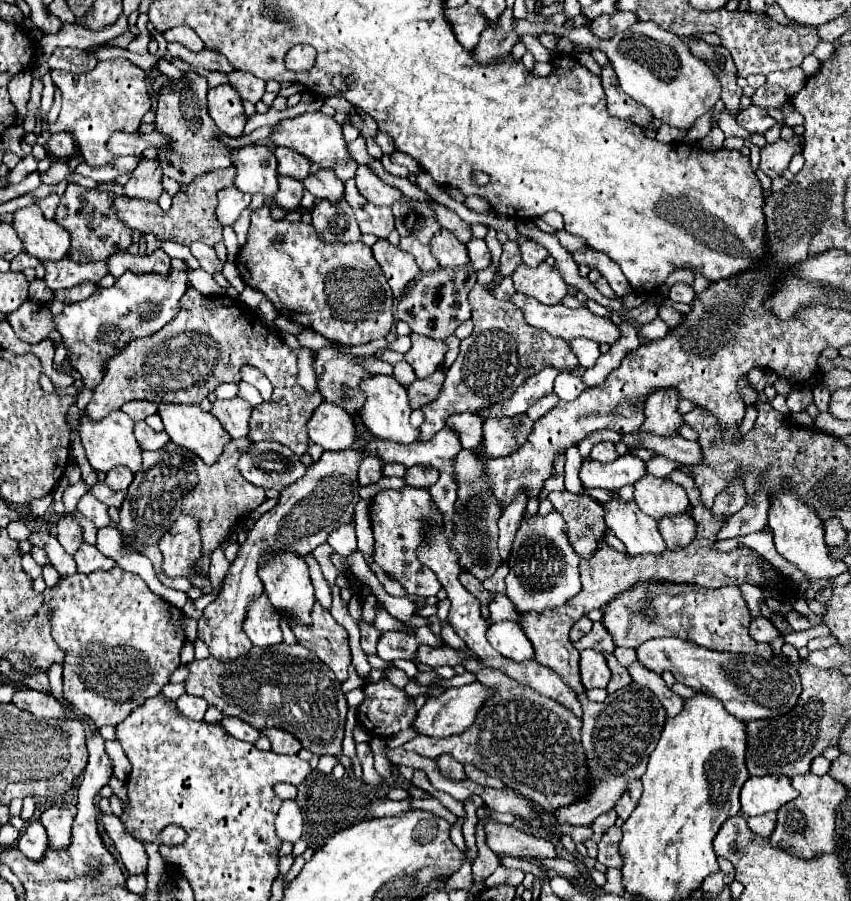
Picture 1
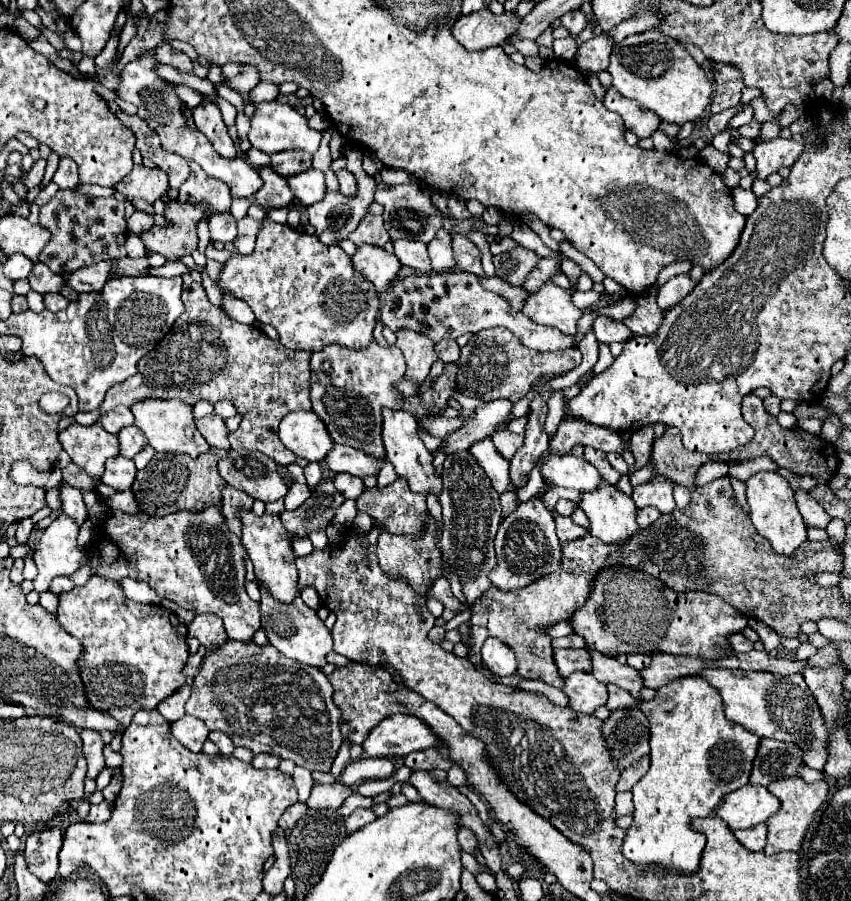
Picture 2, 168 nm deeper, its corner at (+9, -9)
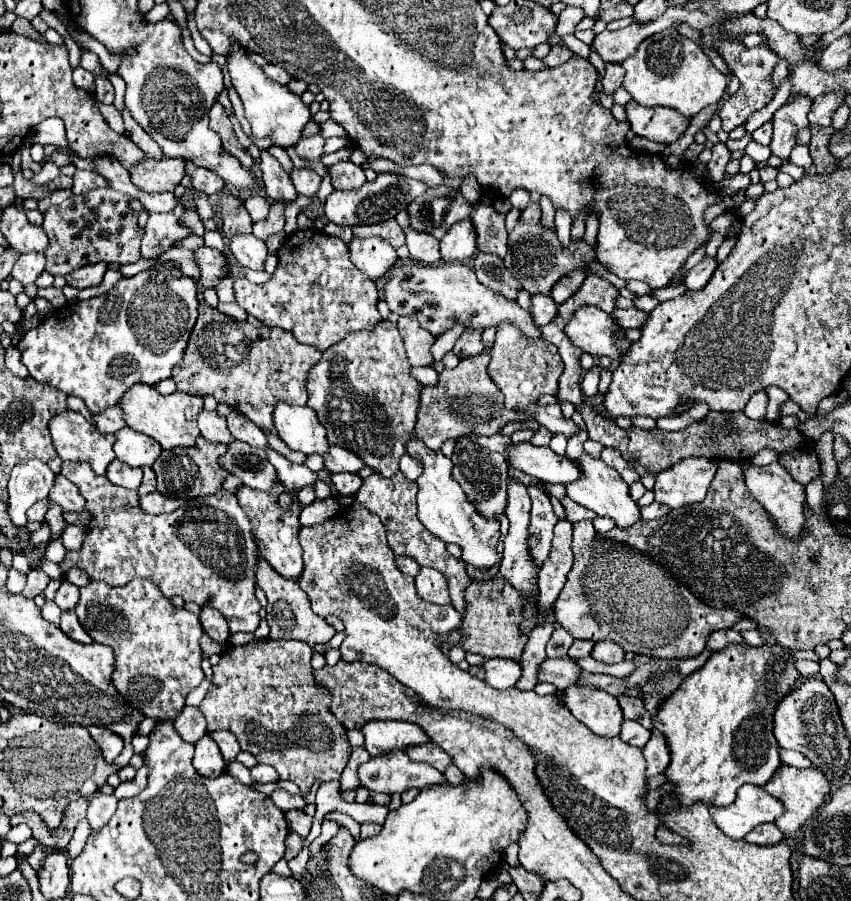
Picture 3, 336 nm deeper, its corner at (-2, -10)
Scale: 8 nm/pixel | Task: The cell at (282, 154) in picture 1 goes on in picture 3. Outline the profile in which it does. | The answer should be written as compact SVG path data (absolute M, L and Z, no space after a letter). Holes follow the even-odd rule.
M314 135L314 137L304 137L300 139L300 143L296 143L296 153L300 159L306 161L320 161L322 157L322 147L324 147L324 137L322 135Z

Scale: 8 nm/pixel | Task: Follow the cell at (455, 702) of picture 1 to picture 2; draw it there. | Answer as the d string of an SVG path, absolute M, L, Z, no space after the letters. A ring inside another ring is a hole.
M393 714L381 720L375 730L369 730L369 738L361 744L363 754L369 758L393 758L407 756L415 750L439 746L433 730L415 716Z

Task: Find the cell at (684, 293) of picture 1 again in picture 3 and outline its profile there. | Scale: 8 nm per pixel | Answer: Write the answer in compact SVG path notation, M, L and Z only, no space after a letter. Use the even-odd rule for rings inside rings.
M702 259L696 267L692 267L684 279L686 285L686 293L688 291L700 291L712 277L712 273L716 271L716 261L714 259Z

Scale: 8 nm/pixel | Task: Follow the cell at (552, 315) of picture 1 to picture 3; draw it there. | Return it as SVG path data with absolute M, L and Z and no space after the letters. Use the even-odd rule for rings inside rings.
M416 263L396 265L388 275L384 299L390 305L392 313L416 319L432 335L442 335L456 323L464 325L466 329L482 331L488 327L496 327L502 321L510 321L522 331L522 335L530 339L542 339L540 327L534 323L532 315L526 309L522 309L516 301L506 299L504 295L486 289L476 279L474 271L462 263L442 263L436 267Z

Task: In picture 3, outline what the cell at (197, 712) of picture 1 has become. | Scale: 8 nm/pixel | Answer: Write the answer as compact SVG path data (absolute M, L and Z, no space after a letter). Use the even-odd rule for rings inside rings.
M210 733L200 737L194 747L196 747L196 751L194 751L194 767L196 767L196 771L200 771L200 775L212 777L212 775L220 775L224 771L226 763L222 759L222 753L220 753L218 745L210 737Z

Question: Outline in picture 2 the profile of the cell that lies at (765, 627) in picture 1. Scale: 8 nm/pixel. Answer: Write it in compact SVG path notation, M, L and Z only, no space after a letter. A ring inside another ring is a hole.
M741 632L729 634L727 642L729 642L729 646L731 646L735 652L749 652L749 650L753 650L753 642L751 642L751 640L747 640Z

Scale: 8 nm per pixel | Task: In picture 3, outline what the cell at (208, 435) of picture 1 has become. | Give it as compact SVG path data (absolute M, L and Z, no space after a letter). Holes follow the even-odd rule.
M138 383L130 391L124 393L124 397L120 399L120 407L124 411L124 419L128 419L128 427L150 435L152 439L156 439L162 445L162 449L196 447L196 441L200 437L196 417L204 409L204 399L202 397L188 395L188 393L160 395L150 385Z

